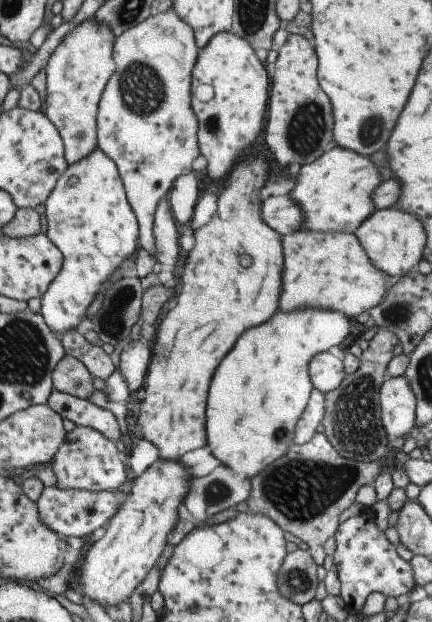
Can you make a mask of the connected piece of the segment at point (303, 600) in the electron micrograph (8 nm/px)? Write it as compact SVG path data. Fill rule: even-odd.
M298 549L296 552L287 554L284 564L282 564L282 570L278 572L278 592L284 598L292 600L294 604L307 604L312 598L315 598L319 582L318 564L314 562L309 551Z

